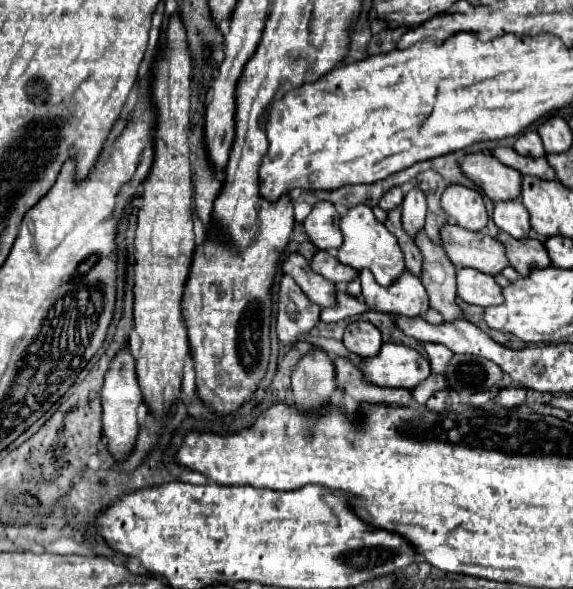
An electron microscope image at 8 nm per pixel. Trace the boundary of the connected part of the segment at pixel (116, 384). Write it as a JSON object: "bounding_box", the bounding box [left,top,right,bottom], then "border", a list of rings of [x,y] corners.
{"bounding_box":[102,346,142,460],"border":[[[124,346],[122,350],[118,350],[118,354],[112,358],[110,368],[104,376],[104,386],[102,386],[102,408],[104,408],[104,416],[102,416],[102,430],[108,438],[108,450],[112,452],[112,456],[116,460],[122,460],[126,454],[132,452],[136,436],[138,436],[138,420],[136,420],[136,408],[138,402],[142,398],[142,392],[138,388],[138,380],[136,380],[136,368],[134,368],[134,356],[130,346]]]}

